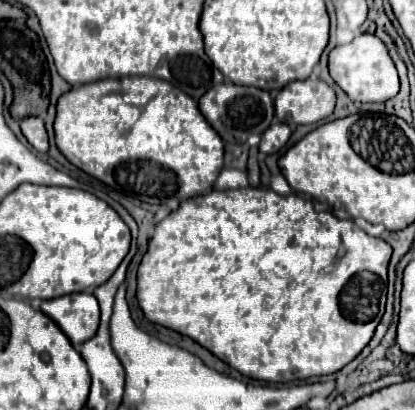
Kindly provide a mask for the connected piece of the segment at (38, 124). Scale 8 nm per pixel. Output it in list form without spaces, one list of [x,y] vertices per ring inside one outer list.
[[[37,116],[23,118],[23,120],[21,120],[21,132],[23,132],[23,136],[27,138],[27,142],[29,142],[35,150],[47,152],[49,140],[47,140],[47,130],[45,130],[45,124],[43,124],[41,118],[37,118]]]

